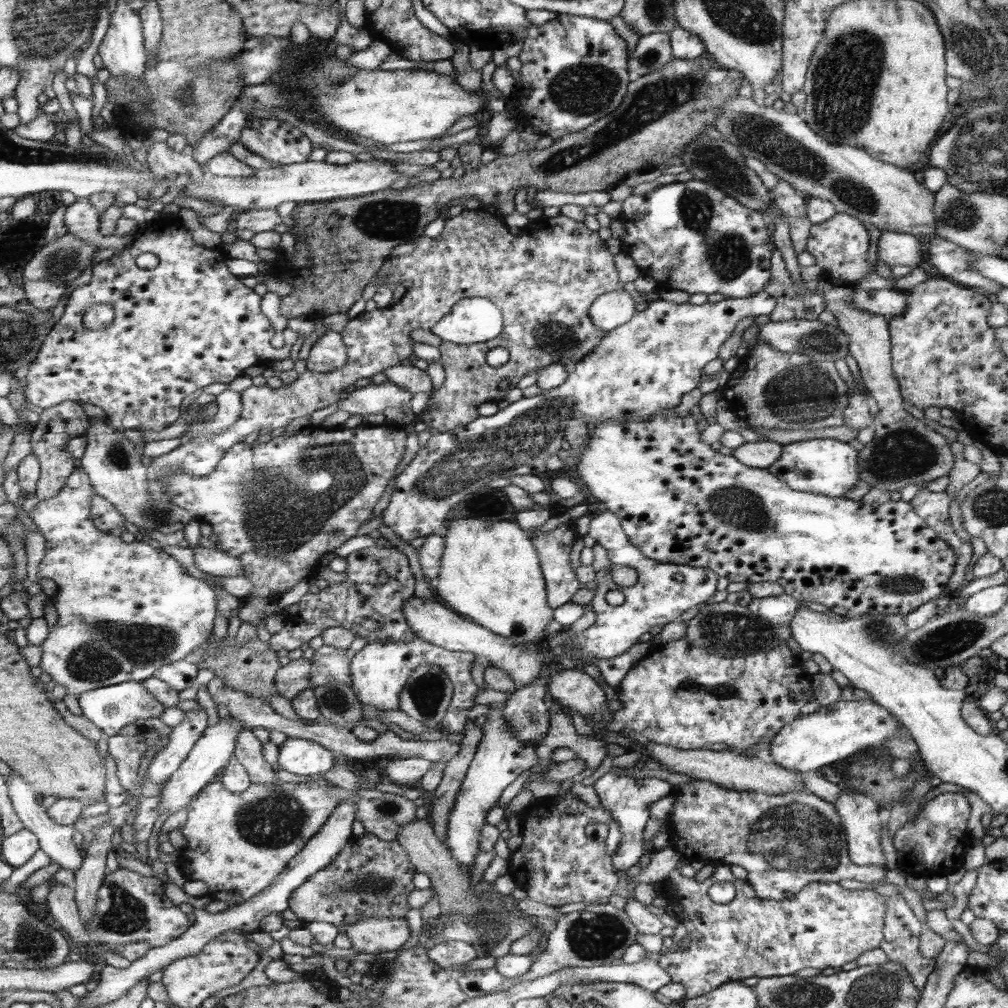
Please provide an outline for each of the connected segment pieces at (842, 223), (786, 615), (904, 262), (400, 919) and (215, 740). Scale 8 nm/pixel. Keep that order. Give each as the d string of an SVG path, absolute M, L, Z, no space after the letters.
M837 213L825 222L812 224L810 231L807 250L817 260L816 266L824 269L822 279L834 279L842 285L854 286L876 270L868 261L870 235L860 219L850 214Z
M785 592L777 597L752 597L747 604L750 612L768 620L774 626L784 626L784 624L789 626L798 606L800 606L800 603Z
M882 230L877 246L877 255L888 266L915 267L924 258L920 240L912 234Z
M371 916L370 918L360 919L352 926L345 929L350 942L352 942L352 952L367 952L370 954L383 954L392 950L402 950L402 946L410 940L410 928L405 916Z
M234 717L220 719L213 726L206 727L205 732L197 740L187 759L182 762L178 770L167 780L164 789L161 789L162 795L159 795L161 798L159 802L159 816L166 811L170 812L170 815L178 812L190 802L192 796L198 794L211 782L218 770L234 757L234 747L236 747L238 735L243 731L243 728L245 728L243 722Z

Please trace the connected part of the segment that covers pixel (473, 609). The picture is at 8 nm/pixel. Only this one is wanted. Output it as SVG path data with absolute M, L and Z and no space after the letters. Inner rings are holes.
M462 518L446 524L443 537L445 547L436 584L436 599L471 622L501 635L502 638L512 639L516 644L532 643L532 640L542 638L546 626L552 622L552 612L556 610L548 603L548 588L545 586L544 572L532 537L528 537L516 521L488 521L484 518Z

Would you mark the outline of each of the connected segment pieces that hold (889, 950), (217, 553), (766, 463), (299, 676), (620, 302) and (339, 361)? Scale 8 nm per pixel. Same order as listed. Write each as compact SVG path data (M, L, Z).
M896 894L894 897L886 898L888 913L885 917L885 938L880 944L880 950L884 951L889 960L895 960L904 964L905 969L909 971L913 978L914 985L922 994L923 986L928 980L929 974L935 969L935 959L926 958L920 954L919 936L923 929L923 922L915 915L915 912L908 906L904 897Z
M196 547L194 562L198 570L212 577L240 576L243 573L241 561L218 548Z
M769 440L745 442L742 446L731 450L731 455L746 466L767 469L781 457L783 448L783 445Z
M304 658L291 661L290 664L278 669L278 695L292 700L300 692L312 689L312 685L310 685L310 669L312 669L312 660Z
M624 289L601 294L589 308L589 315L606 334L618 325L626 324L636 314L636 302Z
M328 331L312 345L306 359L310 372L334 372L347 363L347 346L341 332Z

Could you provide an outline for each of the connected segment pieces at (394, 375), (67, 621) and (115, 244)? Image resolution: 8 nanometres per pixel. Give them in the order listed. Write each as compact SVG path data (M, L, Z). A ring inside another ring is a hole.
M412 365L391 366L380 374L379 379L388 380L401 386L404 390L411 393L427 392L431 394L435 389L432 385L432 380L426 374L426 370L422 371Z
M81 466L76 467L72 474L67 478L65 487L58 491L56 496L48 498L48 500L40 501L32 511L24 513L25 522L34 530L39 531L46 539L45 555L38 566L38 574L41 578L54 580L57 584L56 593L50 597L54 601L56 610L56 625L49 629L49 635L44 640L42 647L42 662L39 667L42 671L51 675L52 681L58 685L66 687L68 695L82 695L89 693L90 690L104 688L123 684L124 682L144 682L148 678L160 671L162 666L170 665L172 662L182 661L186 656L196 651L196 648L202 647L206 643L208 636L212 635L214 628L214 618L216 618L216 597L212 584L206 584L204 579L192 578L188 574L184 574L180 562L176 562L172 556L168 556L165 551L153 548L146 542L135 540L128 544L120 539L120 536L112 535L109 532L102 531L95 523L91 515L91 498L94 495L93 486L90 484L89 476Z
M77 198L72 206L67 206L64 213L65 228L83 241L88 241L97 248L112 248L121 252L129 248L135 235L118 237L113 235L102 235L99 230L99 214L96 208L86 198Z

